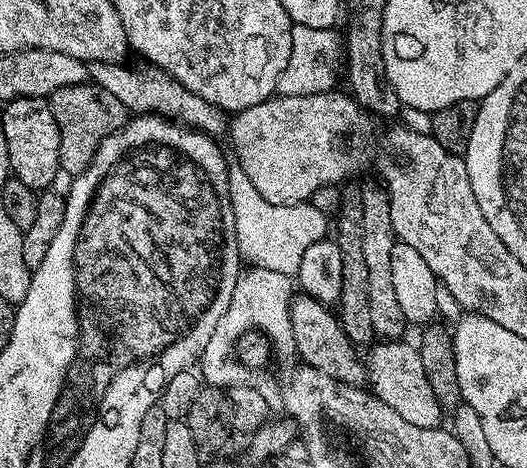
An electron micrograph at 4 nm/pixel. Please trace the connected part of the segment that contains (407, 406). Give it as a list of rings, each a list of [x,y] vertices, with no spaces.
[[[379,341],[370,348],[371,356],[366,356],[365,366],[369,376],[373,394],[389,409],[413,425],[421,425],[421,429],[438,427],[444,421],[445,408],[439,404],[433,389],[429,385],[429,377],[421,366],[418,346],[407,344],[407,341]]]

